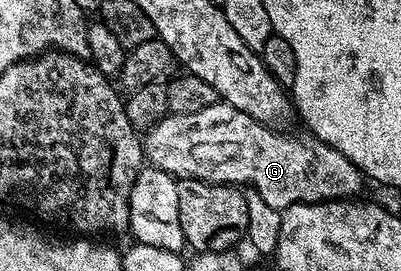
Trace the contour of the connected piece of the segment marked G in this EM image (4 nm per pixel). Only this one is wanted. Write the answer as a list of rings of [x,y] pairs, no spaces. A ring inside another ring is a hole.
[[[218,102],[207,106],[207,110],[198,110],[195,114],[183,114],[182,116],[174,116],[166,114],[155,127],[148,129],[143,136],[143,156],[152,167],[163,170],[167,174],[171,174],[175,178],[183,180],[202,180],[209,184],[229,184],[236,186],[246,186],[259,194],[259,198],[263,198],[263,202],[267,202],[267,206],[284,210],[295,206],[296,204],[314,204],[320,200],[348,200],[356,197],[357,192],[361,188],[361,180],[363,181],[363,173],[355,167],[349,159],[343,154],[339,154],[339,150],[335,150],[331,146],[318,142],[316,139],[300,140],[297,136],[288,136],[285,132],[276,132],[276,127],[263,124],[261,121],[251,118],[247,114],[243,114],[243,110],[235,110],[235,106],[224,102]]]

